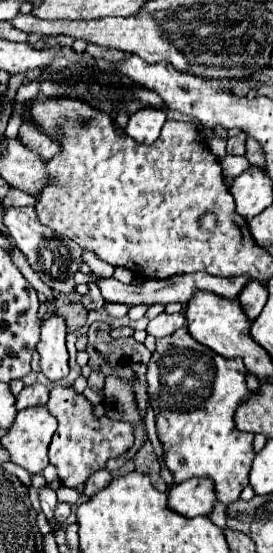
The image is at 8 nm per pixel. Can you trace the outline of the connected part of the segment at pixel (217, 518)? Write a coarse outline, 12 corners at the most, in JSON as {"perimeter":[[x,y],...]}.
{"perimeter":[[217,501],[210,520],[222,530],[227,527],[226,506]]}

